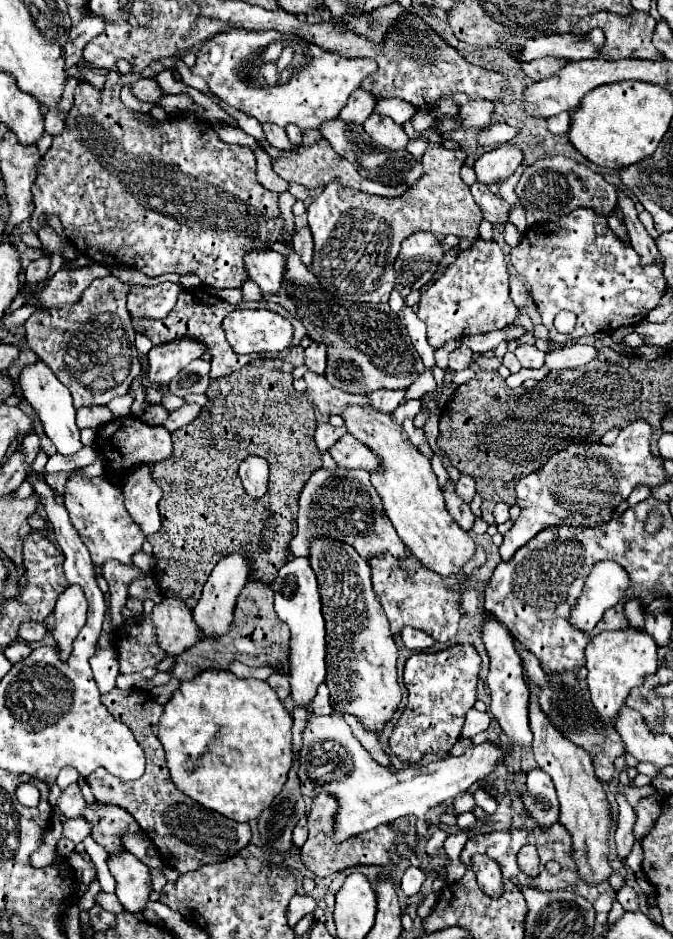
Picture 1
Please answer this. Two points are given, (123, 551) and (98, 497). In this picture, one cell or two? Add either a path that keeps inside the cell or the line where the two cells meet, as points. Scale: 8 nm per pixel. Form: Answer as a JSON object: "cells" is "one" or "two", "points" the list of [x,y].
{"cells":"one","points":[[107,526]]}

